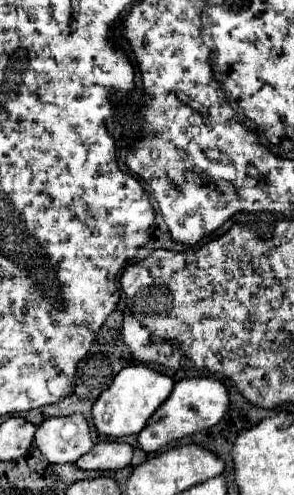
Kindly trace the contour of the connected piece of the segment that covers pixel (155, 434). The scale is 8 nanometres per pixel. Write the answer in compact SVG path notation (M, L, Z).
M191 377L191 379L181 379L175 383L173 393L167 397L165 405L153 413L153 417L147 421L145 429L137 435L137 443L145 453L155 453L161 447L183 439L185 435L193 435L197 431L205 431L219 423L229 407L229 397L227 389L221 381L215 377Z

